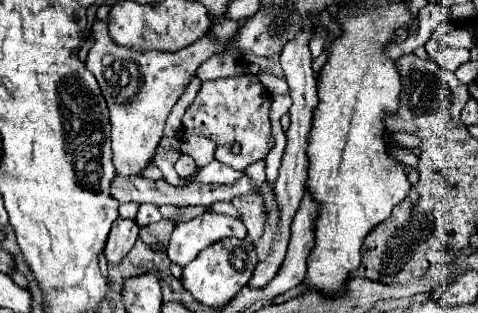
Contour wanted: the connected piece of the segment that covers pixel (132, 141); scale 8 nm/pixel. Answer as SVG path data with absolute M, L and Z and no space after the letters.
M105 20L93 22L93 34L95 44L89 50L85 64L95 74L109 106L111 160L119 176L139 176L153 160L163 138L165 120L191 76L195 76L197 66L213 54L223 52L225 44L215 42L211 36L203 36L179 52L135 52L133 48L119 48L119 44L107 36Z

